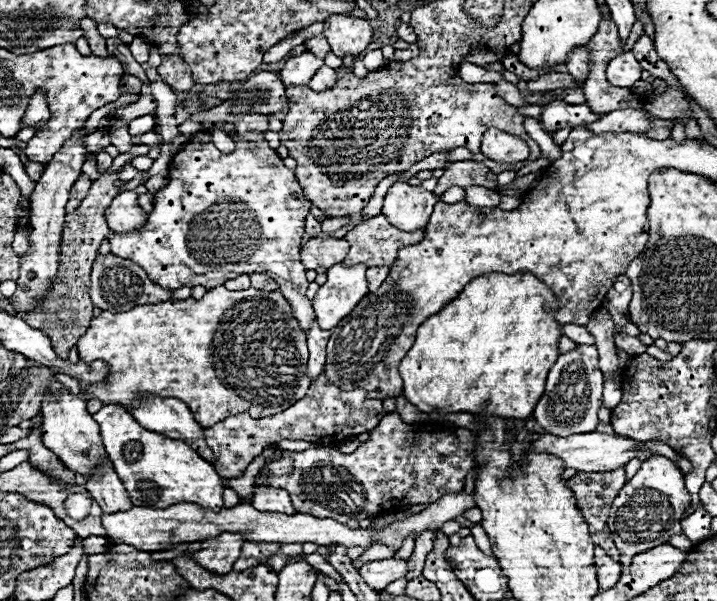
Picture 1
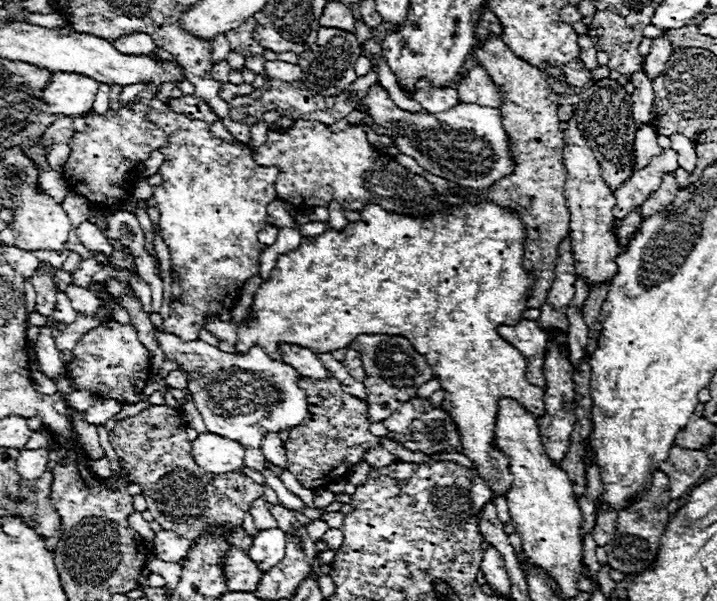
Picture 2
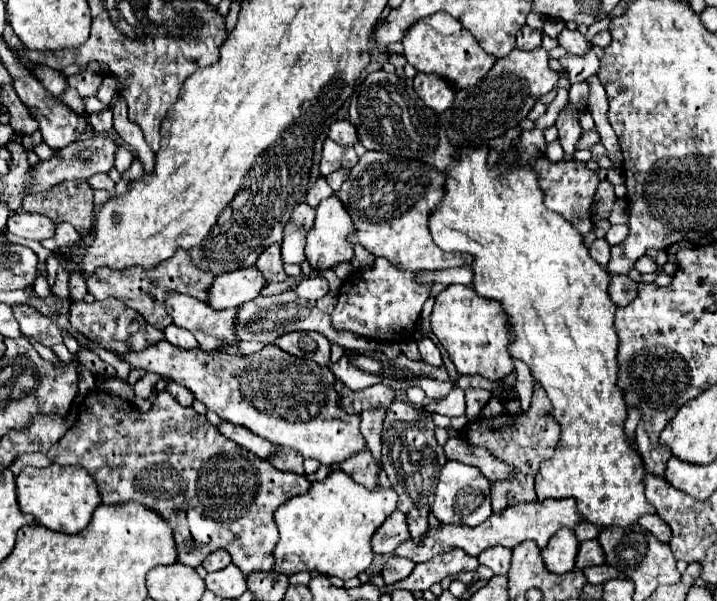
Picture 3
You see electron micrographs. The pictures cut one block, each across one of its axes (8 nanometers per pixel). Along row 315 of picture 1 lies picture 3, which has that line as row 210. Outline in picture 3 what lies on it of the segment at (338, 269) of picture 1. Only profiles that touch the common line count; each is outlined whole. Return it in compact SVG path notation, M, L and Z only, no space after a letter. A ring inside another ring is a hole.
M332 194L322 200L316 208L314 226L308 232L306 256L314 268L334 268L338 262L352 258L352 242L348 236L354 234L354 222L342 200Z

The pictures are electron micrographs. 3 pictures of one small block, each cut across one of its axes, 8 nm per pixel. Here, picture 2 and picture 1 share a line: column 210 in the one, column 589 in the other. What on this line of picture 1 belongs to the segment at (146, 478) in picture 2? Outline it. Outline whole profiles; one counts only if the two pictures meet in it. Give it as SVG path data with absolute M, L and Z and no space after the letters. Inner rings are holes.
M618 468L614 472L578 472L574 478L568 480L568 486L572 488L574 492L574 498L576 498L576 504L578 508L582 510L586 522L590 524L590 534L592 534L592 542L600 548L606 550L608 556L612 556L614 560L620 560L620 554L618 554L618 548L614 546L612 542L612 536L610 536L610 530L606 526L606 520L608 520L608 512L610 512L610 506L614 502L614 496L618 496L620 488L624 486L626 482L626 472L624 468ZM594 536L600 536L600 538L594 538ZM606 536L606 538L602 538Z

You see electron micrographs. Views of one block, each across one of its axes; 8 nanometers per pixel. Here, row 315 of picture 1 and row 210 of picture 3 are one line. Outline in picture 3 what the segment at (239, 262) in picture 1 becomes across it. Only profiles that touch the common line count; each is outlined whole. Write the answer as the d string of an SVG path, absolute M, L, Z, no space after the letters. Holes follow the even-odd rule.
M298 204L284 228L282 240L282 260L286 264L300 264L306 260L304 246L308 228L314 224L314 208L308 204Z

